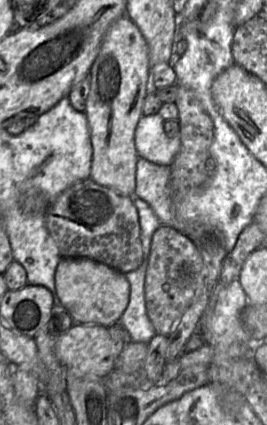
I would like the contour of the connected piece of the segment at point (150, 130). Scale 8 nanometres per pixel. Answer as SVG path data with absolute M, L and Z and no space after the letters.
M158 113L143 115L135 130L135 147L139 157L170 166L180 150L181 141L179 136L167 136L164 121Z

